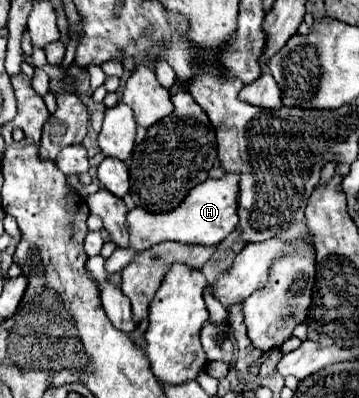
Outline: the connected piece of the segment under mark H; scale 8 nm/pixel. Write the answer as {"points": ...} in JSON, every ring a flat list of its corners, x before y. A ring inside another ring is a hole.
{"points":[[226,173,222,179,208,177,198,183,188,197,168,213,148,213,142,207,136,207,128,213,126,225,130,231,130,241,136,251,150,249,162,241,180,241,180,243,198,243,198,245,218,245,224,241,238,225,238,181,236,173]]}

